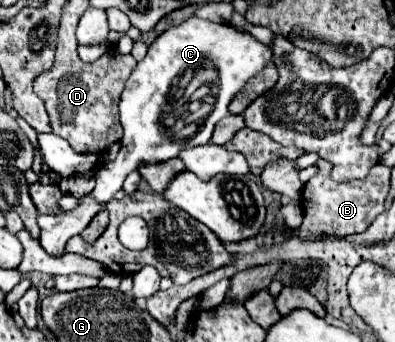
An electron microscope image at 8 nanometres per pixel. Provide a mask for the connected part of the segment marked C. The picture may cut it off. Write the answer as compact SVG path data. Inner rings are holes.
M188 18L186 22L168 28L148 46L148 54L142 62L136 64L132 76L126 82L126 88L120 98L120 122L124 128L122 148L118 158L106 162L96 174L96 188L90 192L90 198L102 202L106 206L116 192L122 188L124 178L138 168L142 162L164 162L168 158L178 156L182 148L198 146L210 142L212 130L220 118L228 114L228 104L232 98L246 86L246 82L256 76L264 66L272 60L272 48L256 40L250 32L240 32L234 26L210 22L202 18ZM176 122L184 122L184 126L176 128Z

